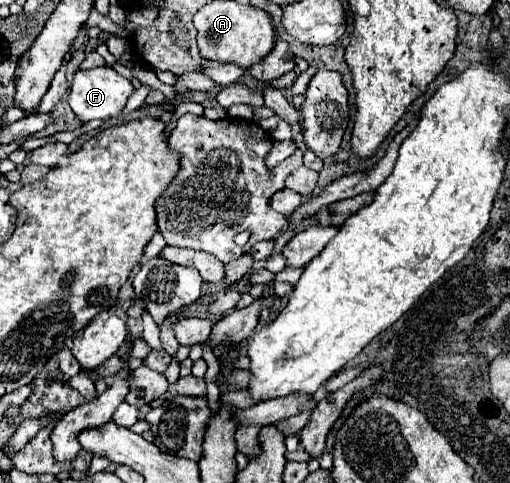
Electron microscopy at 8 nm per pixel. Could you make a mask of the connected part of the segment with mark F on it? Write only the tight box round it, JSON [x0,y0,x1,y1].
[68,66,134,124]

